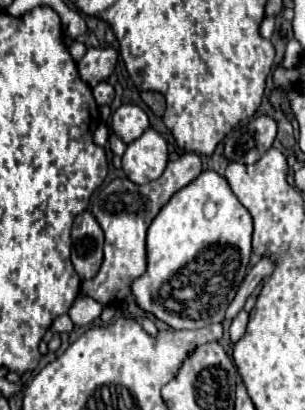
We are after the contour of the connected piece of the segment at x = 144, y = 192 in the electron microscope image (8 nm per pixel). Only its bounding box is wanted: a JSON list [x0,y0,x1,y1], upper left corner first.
[81,153,203,305]

